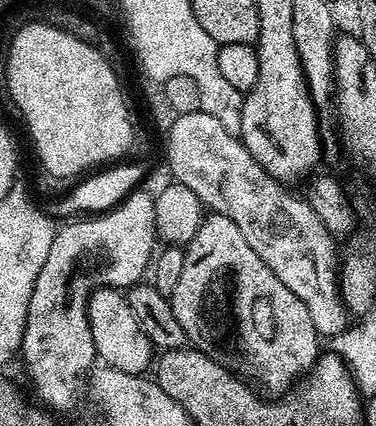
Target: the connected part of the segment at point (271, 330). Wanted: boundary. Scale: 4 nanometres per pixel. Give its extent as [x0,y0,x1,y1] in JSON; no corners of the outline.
[169,213,321,396]

